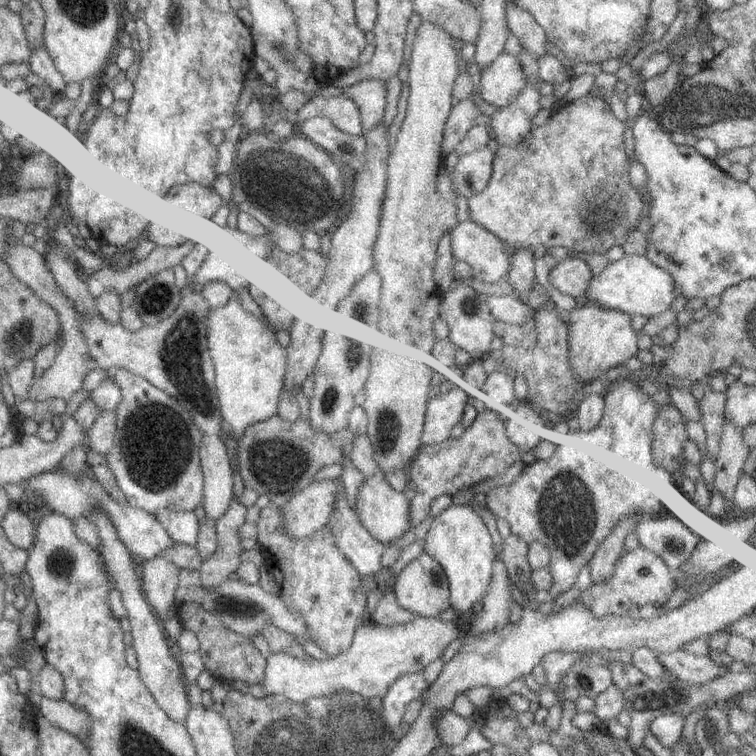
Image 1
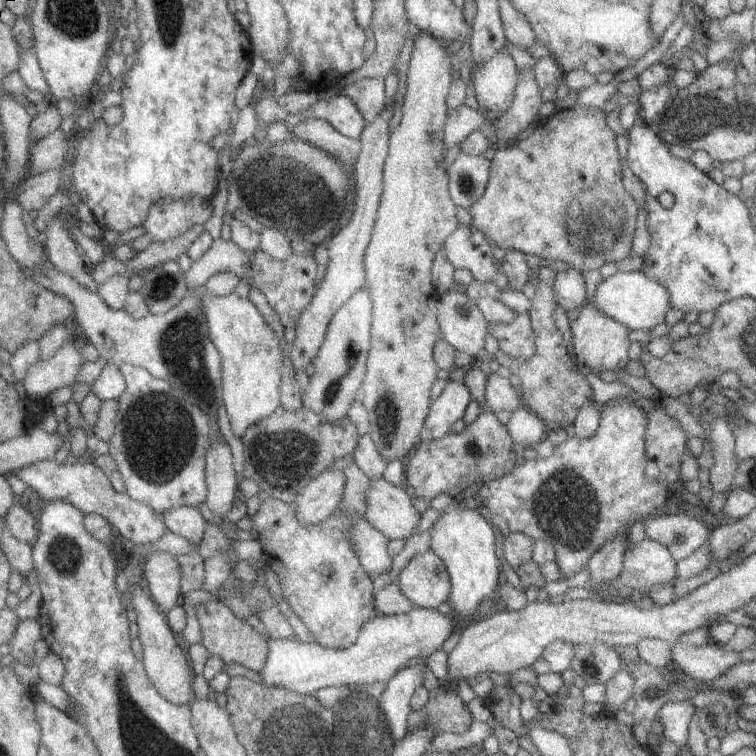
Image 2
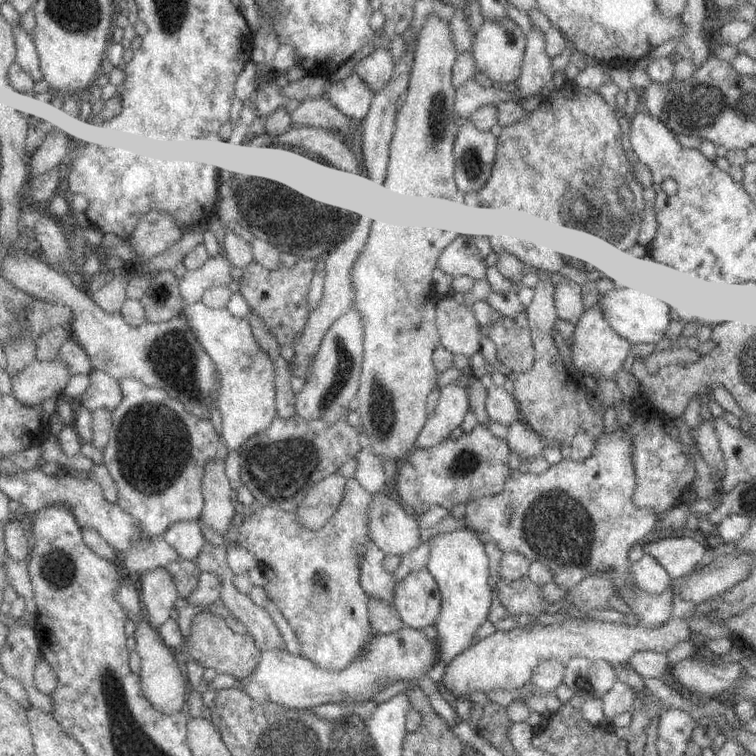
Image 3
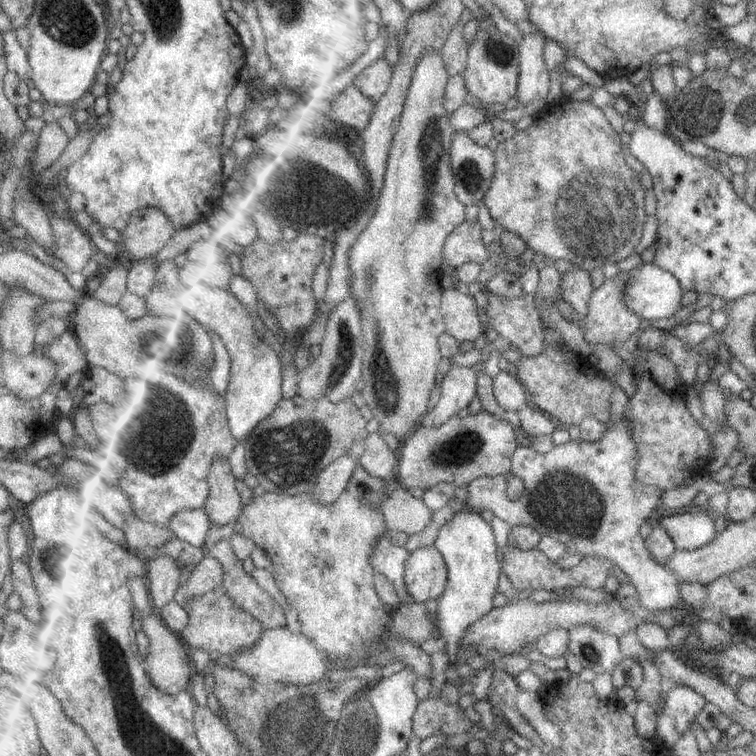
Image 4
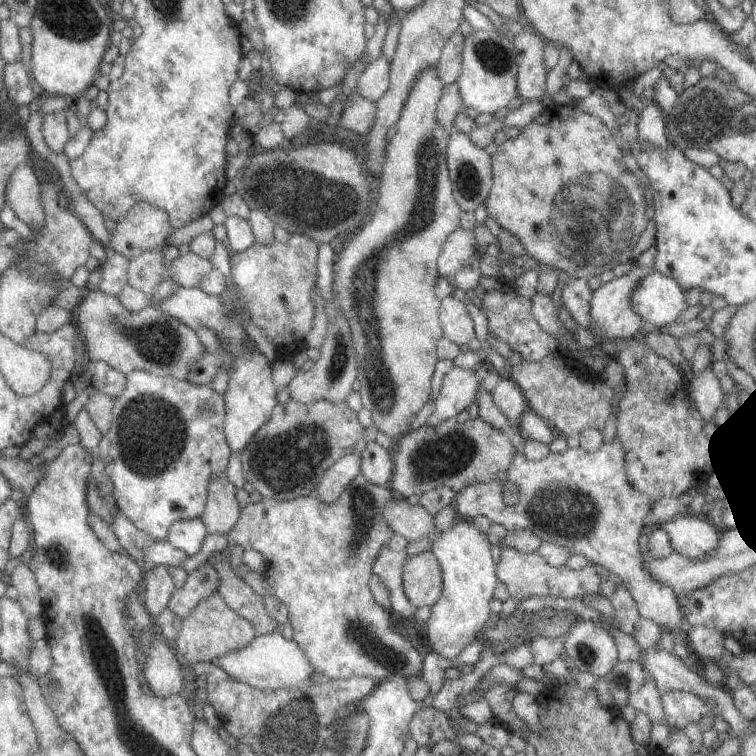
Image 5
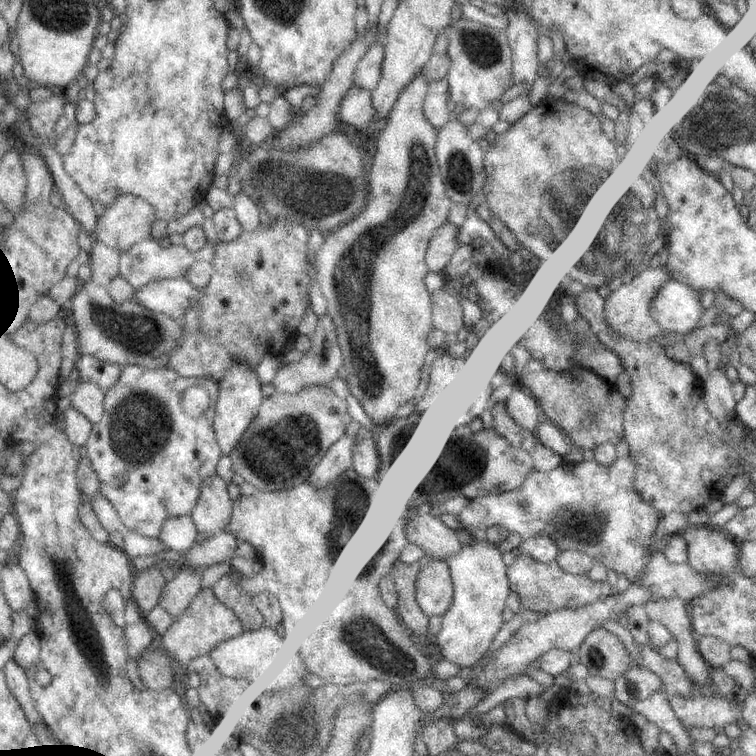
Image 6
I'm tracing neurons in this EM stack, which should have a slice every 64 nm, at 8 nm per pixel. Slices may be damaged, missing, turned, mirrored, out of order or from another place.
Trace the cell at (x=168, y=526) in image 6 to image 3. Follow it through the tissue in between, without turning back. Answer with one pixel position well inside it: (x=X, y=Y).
(x=186, y=537)

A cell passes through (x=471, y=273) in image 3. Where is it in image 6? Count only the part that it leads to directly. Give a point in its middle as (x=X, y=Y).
(x=443, y=243)

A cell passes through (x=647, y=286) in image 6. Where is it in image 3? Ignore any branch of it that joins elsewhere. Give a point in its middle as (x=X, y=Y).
(x=595, y=351)

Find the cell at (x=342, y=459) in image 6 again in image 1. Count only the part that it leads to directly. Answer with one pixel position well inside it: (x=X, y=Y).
(x=310, y=510)

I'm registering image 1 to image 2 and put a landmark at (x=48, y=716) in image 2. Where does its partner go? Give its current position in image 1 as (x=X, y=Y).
(x=42, y=726)

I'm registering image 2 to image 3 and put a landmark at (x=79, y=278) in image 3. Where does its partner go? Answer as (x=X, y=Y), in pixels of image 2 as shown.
(x=81, y=270)

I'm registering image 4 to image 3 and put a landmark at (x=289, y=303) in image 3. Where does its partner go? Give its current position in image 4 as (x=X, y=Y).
(x=296, y=282)

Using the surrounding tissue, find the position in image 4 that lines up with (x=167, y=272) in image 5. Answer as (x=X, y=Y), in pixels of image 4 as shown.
(x=165, y=278)

